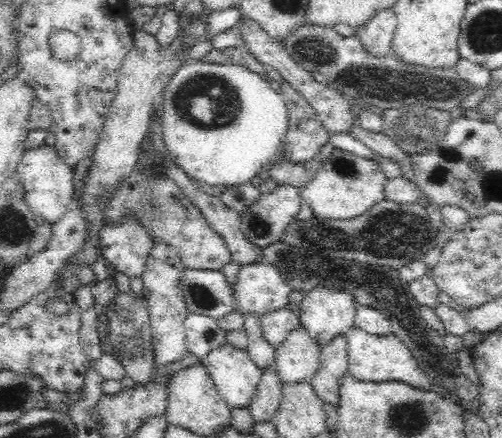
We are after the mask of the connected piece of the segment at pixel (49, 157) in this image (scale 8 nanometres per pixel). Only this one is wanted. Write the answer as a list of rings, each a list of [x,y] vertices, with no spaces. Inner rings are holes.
[[[54,146],[26,149],[18,164],[17,173],[25,192],[25,203],[36,218],[40,217],[52,226],[65,216],[73,190],[72,167],[58,156]]]

